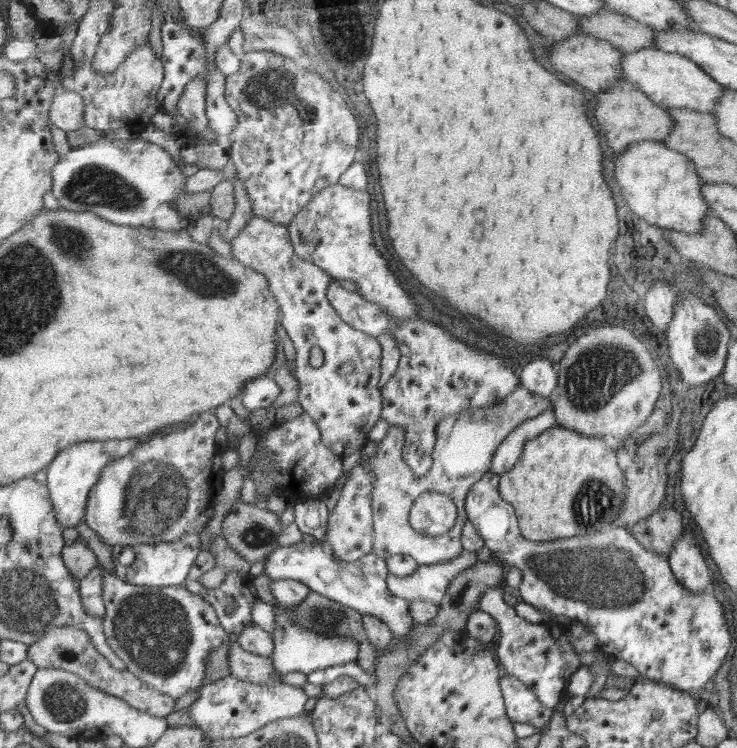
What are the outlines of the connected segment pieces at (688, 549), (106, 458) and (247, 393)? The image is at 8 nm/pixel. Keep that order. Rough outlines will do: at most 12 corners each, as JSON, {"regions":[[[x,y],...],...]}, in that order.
{"regions":[[[680,534],[668,553],[677,582],[700,595],[709,570],[699,548]],[[105,441],[79,442],[47,468],[61,527],[85,522],[111,463]],[[261,375],[245,386],[242,402],[249,411],[275,405],[283,389]]]}

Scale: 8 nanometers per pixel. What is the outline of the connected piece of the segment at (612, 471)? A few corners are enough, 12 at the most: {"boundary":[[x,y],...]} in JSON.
{"boundary":[[556,426],[500,475],[524,537],[611,529],[612,440]]}

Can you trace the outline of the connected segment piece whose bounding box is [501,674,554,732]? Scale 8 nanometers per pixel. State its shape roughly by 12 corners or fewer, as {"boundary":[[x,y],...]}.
{"boundary":[[506,674],[501,678],[513,723],[543,732],[554,709],[532,687]]}

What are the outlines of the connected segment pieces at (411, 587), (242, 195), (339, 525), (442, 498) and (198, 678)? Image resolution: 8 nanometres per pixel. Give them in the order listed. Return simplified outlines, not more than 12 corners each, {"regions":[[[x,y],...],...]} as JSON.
{"regions":[[[477,552],[420,565],[411,576],[388,576],[394,595],[438,607],[449,585],[475,565]],[[235,183],[235,210],[222,239],[229,243],[255,215],[247,187]],[[369,440],[350,471],[326,540],[341,560],[372,553],[373,489]],[[427,493],[414,502],[410,524],[438,537],[457,522],[451,496]],[[104,570],[105,634],[127,670],[179,700],[229,642],[185,586]]]}

